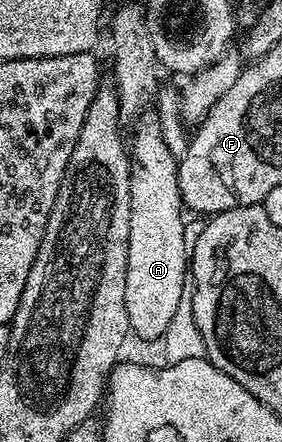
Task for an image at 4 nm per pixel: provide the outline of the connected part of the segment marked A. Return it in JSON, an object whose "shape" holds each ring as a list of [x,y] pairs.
{"shape":[[[145,111],[140,114],[135,122],[134,128],[130,133],[130,243],[128,244],[128,254],[126,255],[126,315],[128,316],[128,327],[133,334],[136,333],[144,341],[159,342],[164,336],[166,327],[170,327],[170,319],[174,319],[174,311],[178,311],[178,302],[182,300],[182,287],[185,281],[190,277],[190,237],[184,234],[184,216],[186,210],[184,208],[184,200],[180,194],[180,184],[178,183],[178,171],[180,170],[180,162],[178,157],[171,153],[166,145],[166,141],[162,135],[162,127],[157,114],[152,111]]]}

